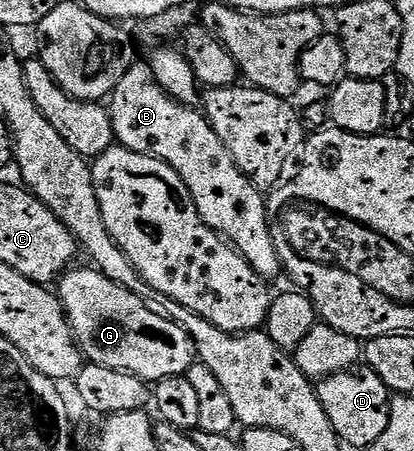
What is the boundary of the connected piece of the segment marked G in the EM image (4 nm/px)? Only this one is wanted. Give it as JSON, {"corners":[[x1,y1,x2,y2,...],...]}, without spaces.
{"corners":[[95,267,77,268,70,268,60,278,59,296,86,362,134,373,146,383,188,374,197,361,197,348,181,325,151,311,131,291,119,287,119,283,111,283]]}

